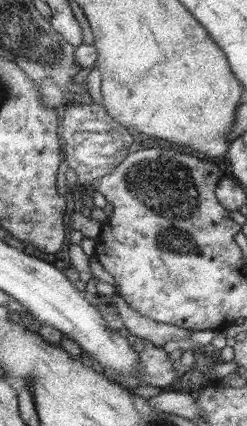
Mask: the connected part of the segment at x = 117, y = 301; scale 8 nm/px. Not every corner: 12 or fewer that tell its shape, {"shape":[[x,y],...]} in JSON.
{"shape":[[115,293],[116,312],[131,335],[163,347],[188,330],[133,311]]}

